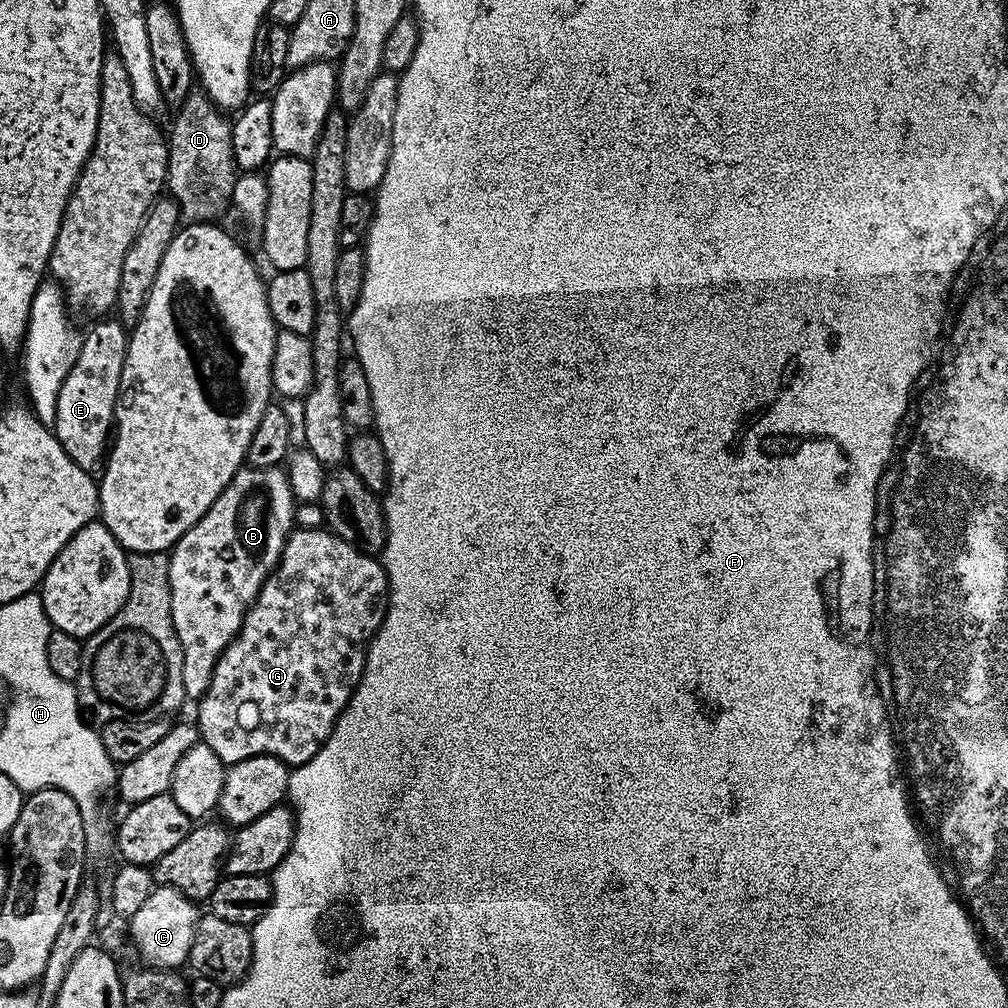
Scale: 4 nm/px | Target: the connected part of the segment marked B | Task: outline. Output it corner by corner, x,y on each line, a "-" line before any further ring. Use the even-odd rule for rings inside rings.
241,466
234,474
234,478
230,478
228,485
222,490
222,494
218,494
218,498
210,506
210,510
206,510
204,517
190,530
186,530
186,534
182,534
179,542
171,548
168,556
168,565
170,566
170,574
168,575
170,578
170,614
174,622
174,630
178,634
178,642
182,646
182,686
184,687
185,697
189,701
199,701
200,697
206,694
218,658
226,650
228,643
238,634
238,630
244,621
244,616
248,613
248,608
256,601
256,595
260,593
262,585
268,581
269,574
276,569
276,563
280,560
284,544
288,540
288,534
294,528
292,519
296,516
296,508
298,509
298,501
292,495
288,474
283,467
249,468

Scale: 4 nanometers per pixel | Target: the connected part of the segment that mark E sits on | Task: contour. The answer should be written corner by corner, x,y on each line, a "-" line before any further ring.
108,318
97,319
100,321
89,332
83,333
78,362
74,362
70,374
66,374
66,382
62,382
62,390
58,390
58,414
54,425
62,450
66,450
66,454
70,454
70,458
94,478
103,473
106,453
110,448
116,405
120,399
122,366
130,335
129,329
119,319
104,319

